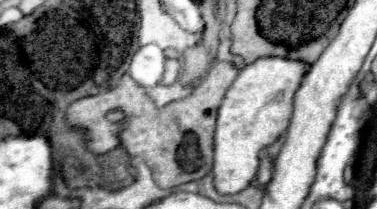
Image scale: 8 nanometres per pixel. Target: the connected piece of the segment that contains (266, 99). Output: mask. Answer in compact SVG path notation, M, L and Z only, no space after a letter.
M262 57L246 65L228 89L214 135L214 185L218 193L240 193L258 173L262 149L270 147L286 129L294 109L294 93L310 71L310 63L286 57Z

